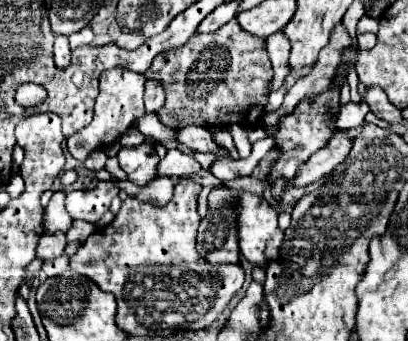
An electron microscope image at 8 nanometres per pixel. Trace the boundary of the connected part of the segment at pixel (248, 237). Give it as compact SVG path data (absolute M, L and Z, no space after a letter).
M255 193L239 195L239 247L253 267L267 267L281 253L283 231L277 227L277 213Z

